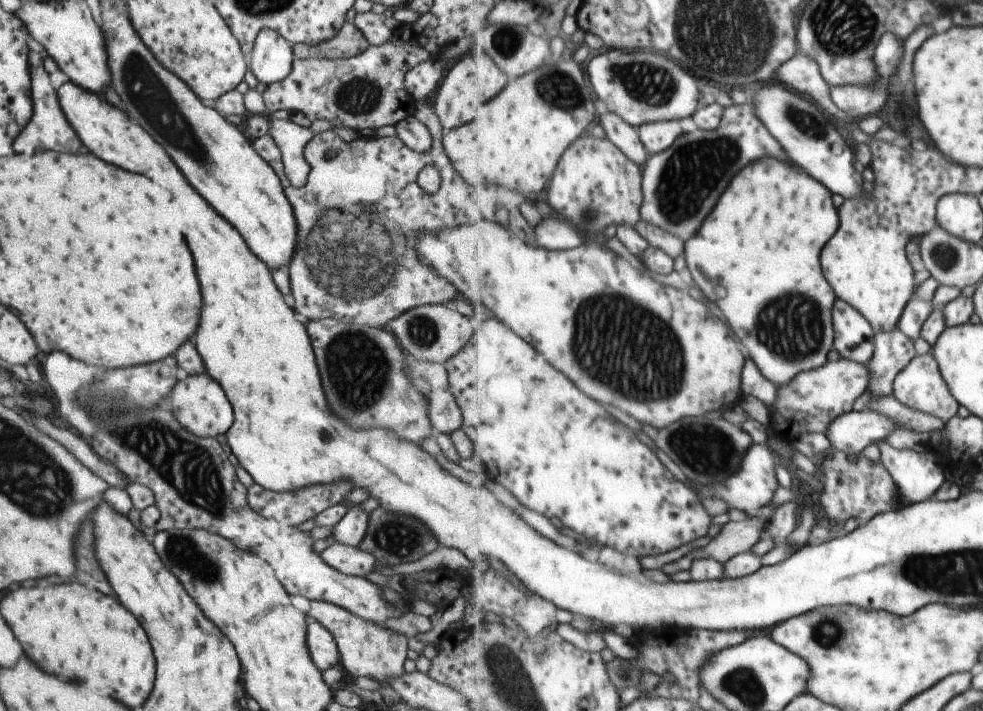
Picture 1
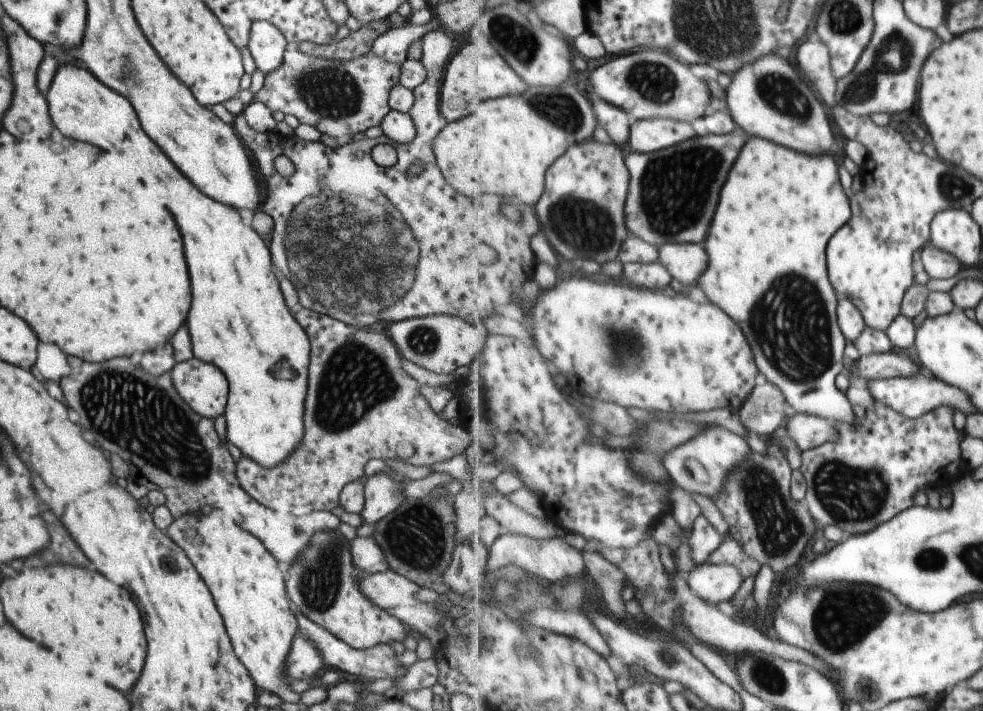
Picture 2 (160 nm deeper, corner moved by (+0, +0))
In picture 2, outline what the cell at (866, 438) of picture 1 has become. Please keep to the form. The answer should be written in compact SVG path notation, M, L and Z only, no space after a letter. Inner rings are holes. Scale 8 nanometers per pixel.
M796 413L789 417L787 436L797 444L799 450L807 451L837 440L839 430L827 418Z

